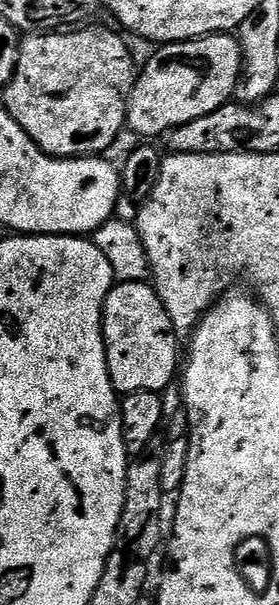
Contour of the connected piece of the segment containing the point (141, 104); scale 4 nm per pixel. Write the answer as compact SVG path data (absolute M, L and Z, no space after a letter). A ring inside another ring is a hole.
M210 34L190 42L162 45L138 73L126 110L126 127L147 140L166 135L226 105L241 78L240 41L231 34Z

